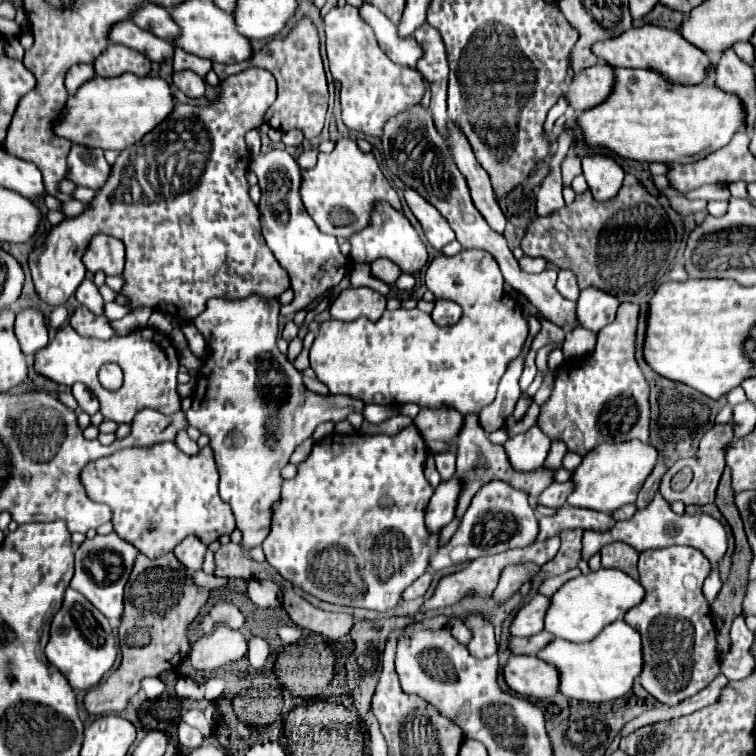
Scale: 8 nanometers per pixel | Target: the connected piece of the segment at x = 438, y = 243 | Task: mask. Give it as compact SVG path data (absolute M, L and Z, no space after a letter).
M406 188L404 198L406 198L412 214L422 224L424 236L432 248L442 250L446 244L450 244L454 240L454 232L452 232L450 224L440 216L440 212L436 208L432 208L432 204L422 200L422 196L418 196L418 192L412 192L410 188Z

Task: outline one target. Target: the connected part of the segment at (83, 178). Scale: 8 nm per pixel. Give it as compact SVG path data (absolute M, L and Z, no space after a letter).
M72 146L68 154L68 174L66 178L76 186L100 188L110 174L110 164L104 160L102 150Z

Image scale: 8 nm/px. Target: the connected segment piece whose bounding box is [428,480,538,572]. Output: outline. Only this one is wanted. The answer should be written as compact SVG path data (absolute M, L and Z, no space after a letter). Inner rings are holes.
M492 480L474 494L460 522L460 528L456 530L452 540L430 558L428 570L438 572L446 566L470 562L480 556L506 552L508 548L524 548L534 542L536 534L538 534L538 522L534 516L534 508L528 504L528 496L500 480Z

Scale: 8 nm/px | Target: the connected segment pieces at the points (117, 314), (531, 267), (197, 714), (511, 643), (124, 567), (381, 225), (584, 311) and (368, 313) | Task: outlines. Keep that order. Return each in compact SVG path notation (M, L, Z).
M116 302L104 306L104 316L106 316L108 320L120 320L120 318L126 316L128 312L130 312L128 306L120 306L120 304L116 304Z
M526 254L520 258L520 268L524 272L528 272L528 274L542 272L544 266L546 266L546 260L544 258L534 258L534 256L526 256Z
M198 709L185 711L181 716L181 720L199 729L206 737L211 734L208 720L204 713Z
M538 632L534 636L528 638L510 638L508 640L508 650L512 652L512 656L518 654L536 654L540 648L544 648L544 644L548 644L552 640L552 636L548 636L548 632Z
M118 534L108 536L94 536L92 540L84 540L76 548L76 572L70 586L80 592L88 602L92 602L110 622L118 622L122 616L122 600L124 600L124 586L132 572L134 560L140 554L136 546L122 540Z
M380 204L380 208L376 208L376 216L372 216L372 224L368 226L368 230L352 236L350 244L352 244L352 252L350 252L352 262L370 264L378 258L388 258L394 264L398 264L404 272L410 272L410 274L420 270L428 260L426 246L416 234L416 230L412 228L412 224L408 222L408 218L402 212L388 208L388 204Z
M592 286L584 288L580 292L578 308L576 308L580 326L598 332L600 328L604 328L606 324L610 324L614 320L618 304L620 304L618 298L604 290L598 290Z
M346 288L342 290L330 304L332 318L340 320L356 320L360 316L370 322L380 320L386 310L386 298L372 288Z

